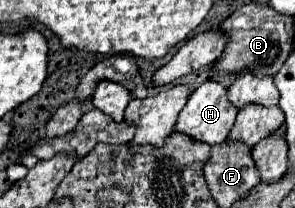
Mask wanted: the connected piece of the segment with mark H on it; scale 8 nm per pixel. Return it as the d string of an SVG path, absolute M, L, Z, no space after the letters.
M207 80L205 84L201 84L187 100L185 108L181 110L177 124L175 124L175 132L179 134L187 134L193 140L205 142L209 146L221 144L227 140L227 134L231 132L231 126L235 122L237 110L231 106L231 102L227 100L227 90L215 82L215 80Z

